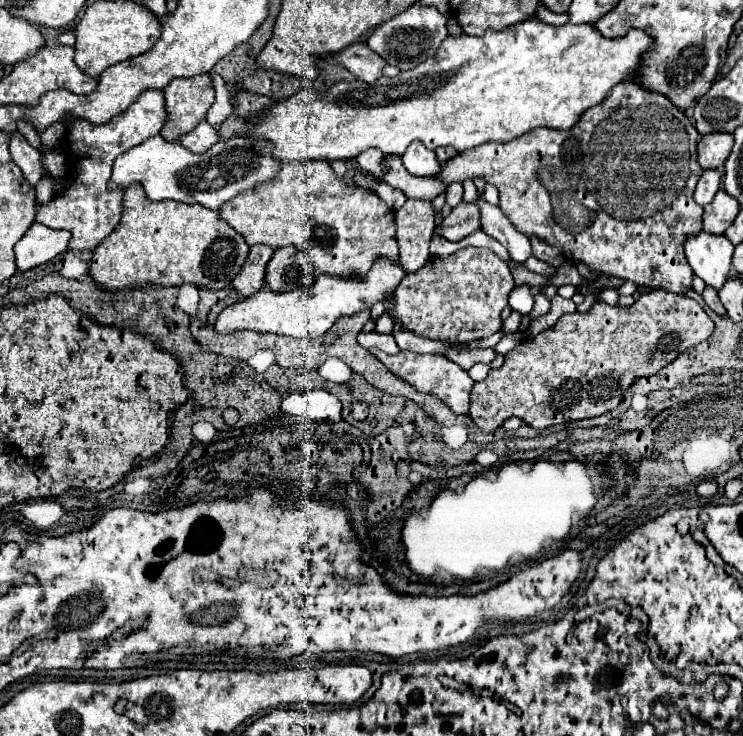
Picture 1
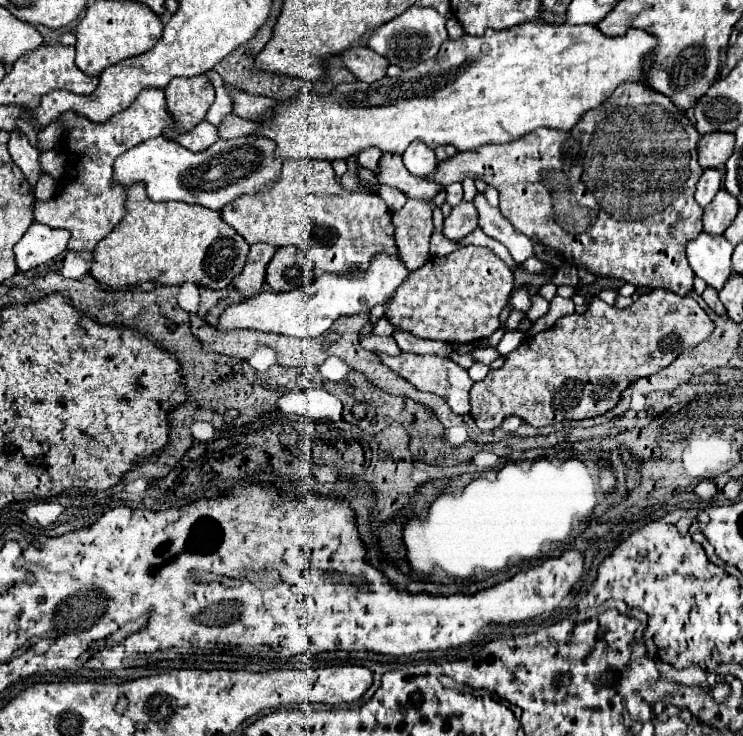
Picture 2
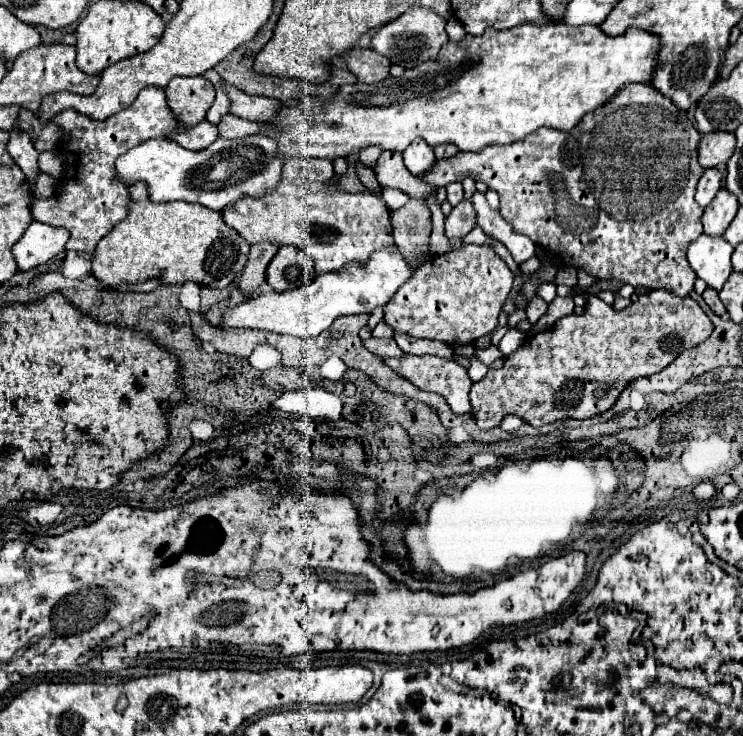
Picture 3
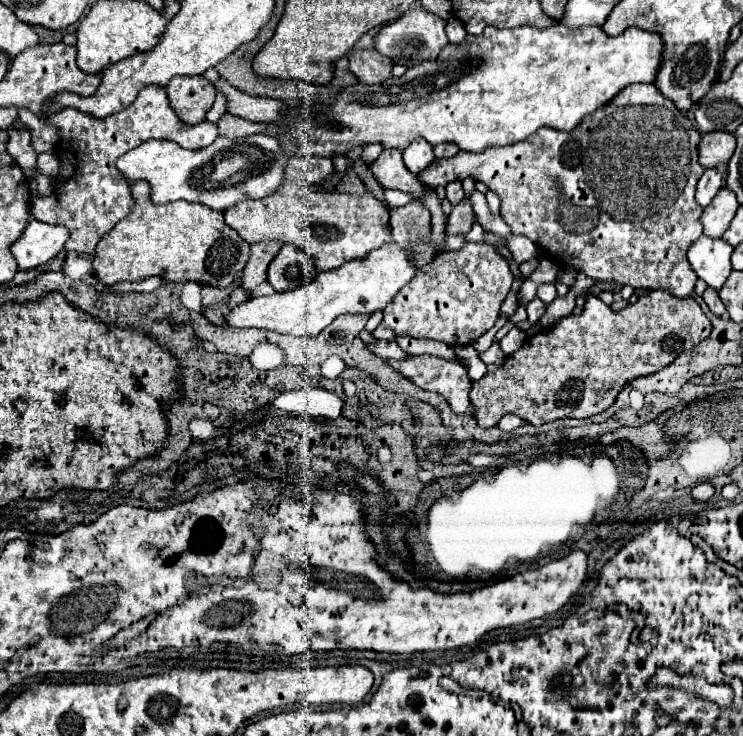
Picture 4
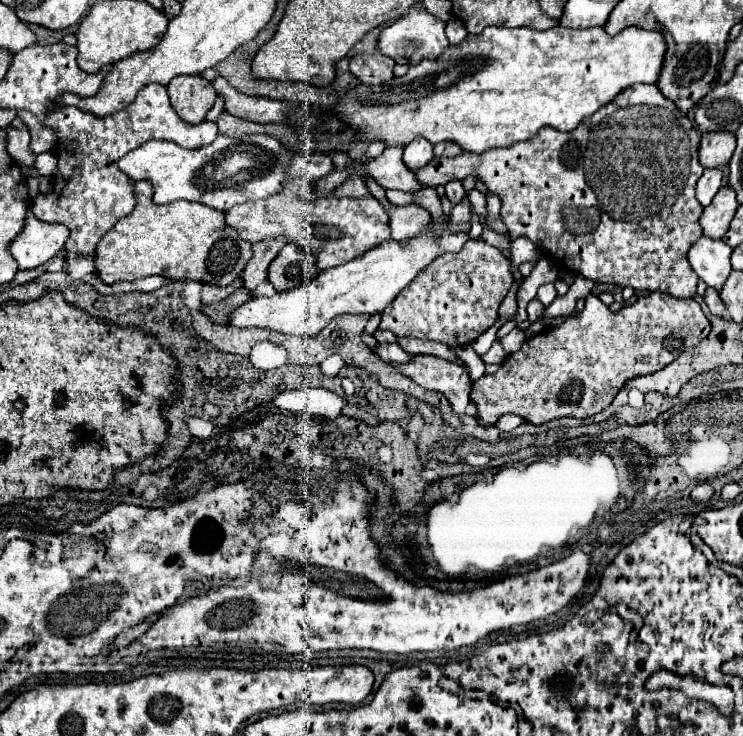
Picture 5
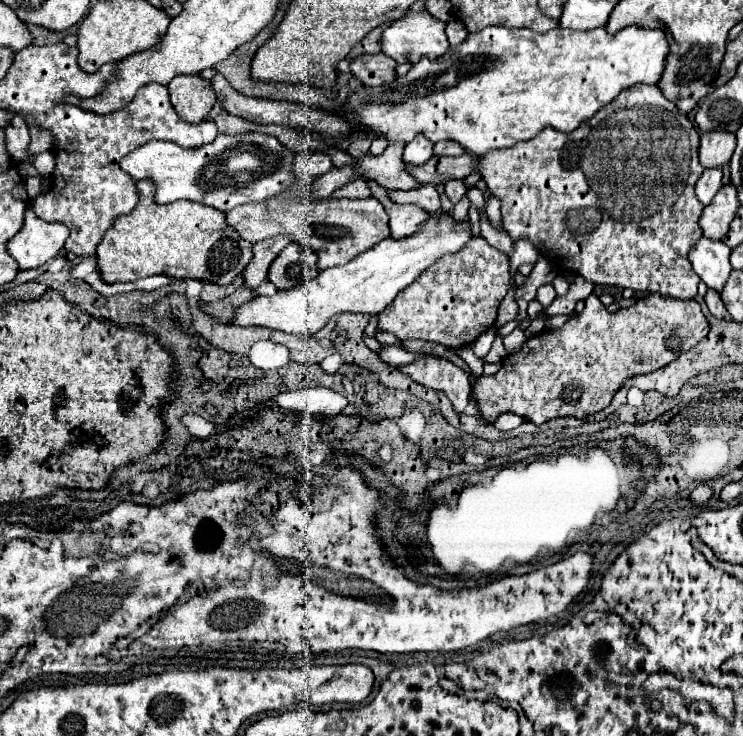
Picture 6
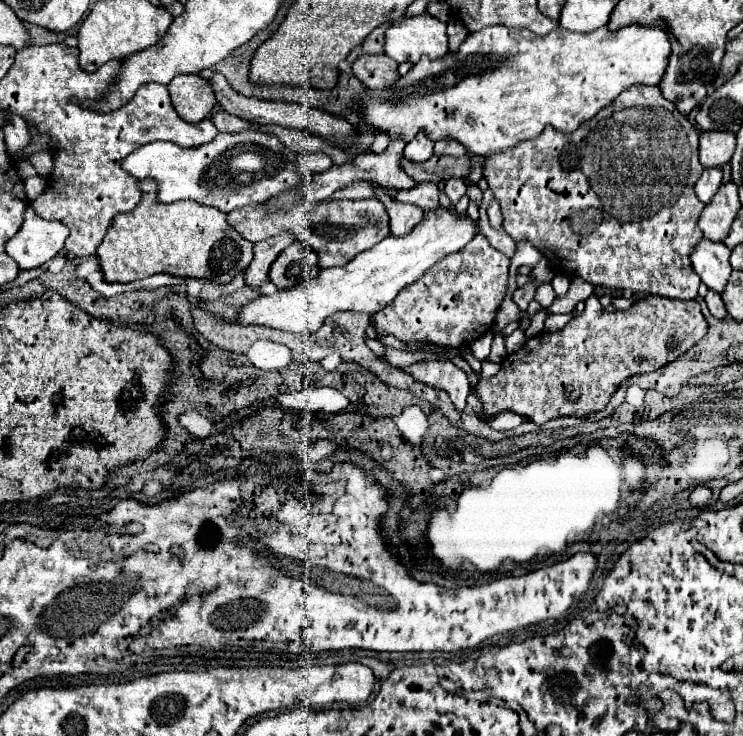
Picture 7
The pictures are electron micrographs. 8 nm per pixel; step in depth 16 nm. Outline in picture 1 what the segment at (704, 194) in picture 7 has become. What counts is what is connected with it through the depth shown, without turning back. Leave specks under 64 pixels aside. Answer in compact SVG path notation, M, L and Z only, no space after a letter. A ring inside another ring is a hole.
M704 170L698 184L696 184L696 192L694 192L694 200L696 204L700 206L706 206L714 194L720 190L720 178L722 178L722 172L718 170Z

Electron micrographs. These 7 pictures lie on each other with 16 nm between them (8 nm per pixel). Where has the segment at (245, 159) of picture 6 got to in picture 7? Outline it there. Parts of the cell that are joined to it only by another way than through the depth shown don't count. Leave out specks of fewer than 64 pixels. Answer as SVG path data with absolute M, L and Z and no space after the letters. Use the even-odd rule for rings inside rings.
M242 132L242 134L218 134L212 142L202 144L198 148L182 148L174 142L150 142L140 146L136 152L128 154L120 166L134 176L136 180L152 178L158 184L158 202L170 204L176 200L194 200L204 206L218 208L222 212L230 212L240 206L260 204L272 196L278 196L284 190L290 190L300 182L300 174L294 168L296 152L290 152L276 136L264 132Z

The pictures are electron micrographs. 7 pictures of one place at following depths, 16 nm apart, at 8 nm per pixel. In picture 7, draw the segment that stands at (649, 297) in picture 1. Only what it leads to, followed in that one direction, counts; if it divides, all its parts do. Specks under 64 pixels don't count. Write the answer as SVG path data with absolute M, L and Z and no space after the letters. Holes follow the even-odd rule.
M596 296L586 300L586 308L580 316L572 318L558 332L540 332L538 336L524 342L524 346L508 354L502 360L502 368L492 378L480 378L474 386L476 396L482 402L484 418L492 418L504 410L516 412L536 424L544 424L558 416L590 416L600 412L610 402L612 394L620 388L620 384L634 374L654 372L680 354L698 344L708 332L708 322L700 312L700 304L696 300L674 300L662 296L646 296L632 304L628 310L604 312L602 304Z

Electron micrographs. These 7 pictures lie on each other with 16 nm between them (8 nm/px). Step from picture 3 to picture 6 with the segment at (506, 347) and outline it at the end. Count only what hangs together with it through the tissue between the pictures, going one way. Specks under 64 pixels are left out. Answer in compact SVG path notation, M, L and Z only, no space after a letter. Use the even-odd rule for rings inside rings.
M516 328L509 335L503 337L503 344L507 353L511 354L520 350L526 340L524 331Z

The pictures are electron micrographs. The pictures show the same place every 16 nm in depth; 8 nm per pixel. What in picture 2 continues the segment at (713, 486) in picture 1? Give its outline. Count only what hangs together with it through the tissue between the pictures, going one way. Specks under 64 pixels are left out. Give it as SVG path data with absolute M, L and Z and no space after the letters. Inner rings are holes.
M704 480L704 482L700 482L700 484L696 486L696 496L698 496L698 498L704 498L704 500L712 498L716 492L718 492L718 488L716 488L716 484L714 484L712 480Z

